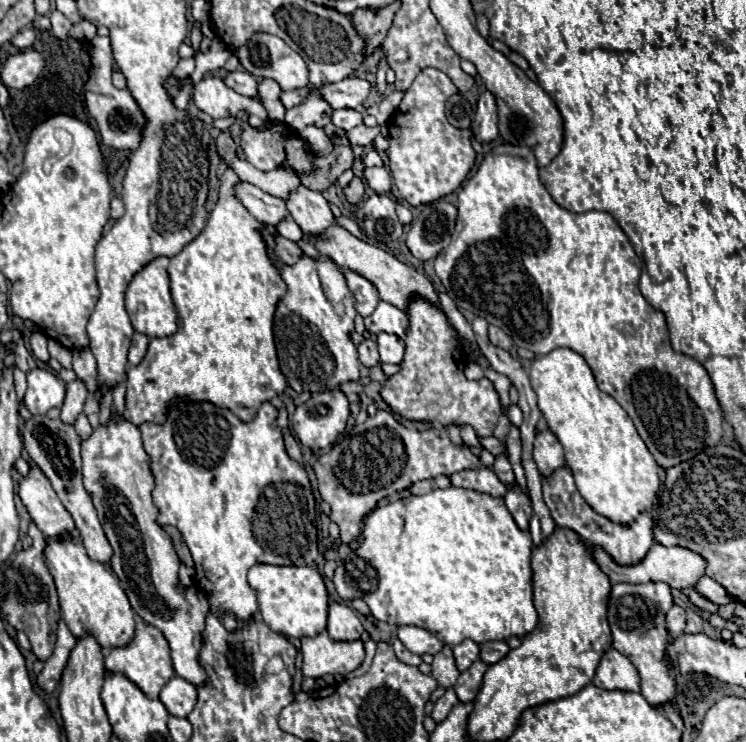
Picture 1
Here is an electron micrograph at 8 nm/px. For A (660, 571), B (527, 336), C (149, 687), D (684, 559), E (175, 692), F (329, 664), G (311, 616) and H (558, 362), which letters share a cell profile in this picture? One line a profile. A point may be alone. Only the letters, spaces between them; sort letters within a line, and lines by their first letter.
A D
B
C
E
F
G
H

